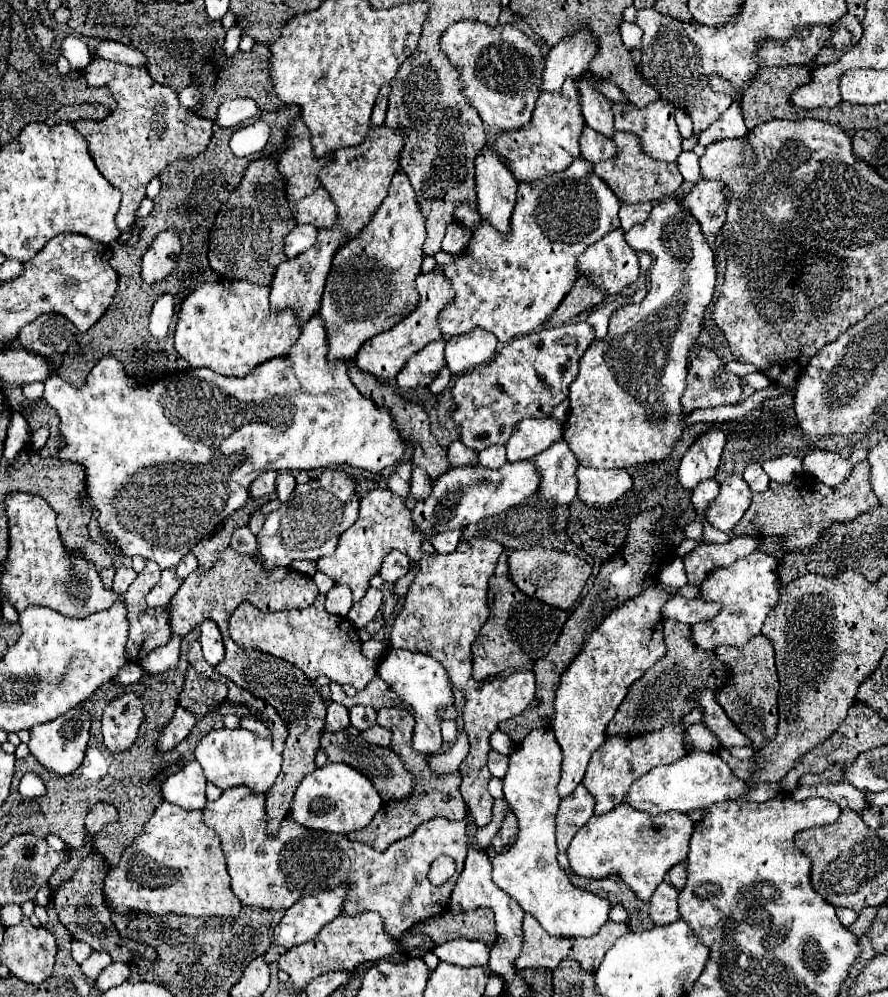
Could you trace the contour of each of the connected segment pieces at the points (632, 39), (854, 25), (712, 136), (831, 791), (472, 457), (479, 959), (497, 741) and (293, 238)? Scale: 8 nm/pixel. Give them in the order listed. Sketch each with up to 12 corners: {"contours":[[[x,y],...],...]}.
{"contours":[[[622,31],[628,49],[640,49],[642,31]],[[846,13],[832,26],[846,28],[852,35],[851,45],[862,37],[863,29],[855,16]],[[740,103],[706,131],[698,135],[698,143],[706,147],[718,139],[742,137],[748,133],[742,121]],[[850,783],[798,787],[794,801],[824,797],[858,813],[864,793]],[[452,441],[448,451],[448,463],[474,465],[478,453],[466,449],[460,441]],[[454,939],[432,949],[440,961],[486,967],[482,941]],[[496,729],[490,735],[490,747],[510,755],[512,741],[506,733]],[[310,225],[288,233],[288,259],[302,255],[316,243],[318,231]]]}

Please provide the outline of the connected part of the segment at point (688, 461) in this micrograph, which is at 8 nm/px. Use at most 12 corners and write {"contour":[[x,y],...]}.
{"contour":[[720,423],[702,433],[684,453],[678,481],[694,489],[714,477],[726,445]]}

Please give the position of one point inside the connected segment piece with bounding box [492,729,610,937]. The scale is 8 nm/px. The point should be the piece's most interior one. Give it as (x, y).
(528, 871)

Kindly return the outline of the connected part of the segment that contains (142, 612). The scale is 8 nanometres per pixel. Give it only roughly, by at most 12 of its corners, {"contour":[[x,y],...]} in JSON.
{"contour":[[154,561],[128,587],[126,651],[134,661],[170,641],[168,611],[144,595],[160,581]]}

